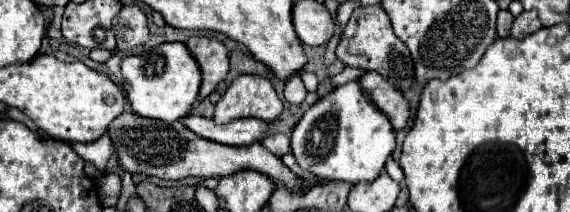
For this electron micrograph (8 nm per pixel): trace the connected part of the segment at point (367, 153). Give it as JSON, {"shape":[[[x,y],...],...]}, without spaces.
{"shape":[[[349,81],[341,87],[335,87],[329,95],[319,99],[303,113],[303,117],[299,119],[299,123],[291,133],[291,143],[293,143],[293,155],[297,157],[299,165],[315,173],[319,179],[359,183],[359,181],[371,181],[381,173],[387,157],[395,149],[395,129],[389,117],[369,99],[363,87],[357,81]]]}

